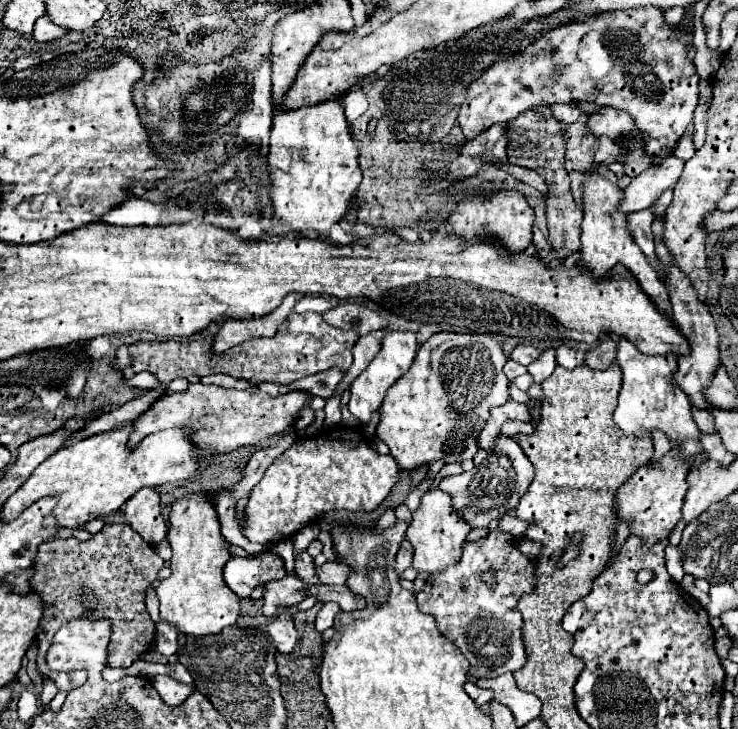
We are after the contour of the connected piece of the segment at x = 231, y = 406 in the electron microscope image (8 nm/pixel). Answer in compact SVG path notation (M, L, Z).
M195 383L181 393L161 395L145 413L141 413L133 421L133 431L129 435L127 445L129 449L135 449L137 443L149 433L179 427L179 429L191 429L189 437L197 449L229 453L237 447L255 445L267 437L287 431L291 423L297 419L299 409L305 407L307 401L309 401L309 393L303 391L271 397L263 393L259 387L237 391L237 389L217 387L217 385Z

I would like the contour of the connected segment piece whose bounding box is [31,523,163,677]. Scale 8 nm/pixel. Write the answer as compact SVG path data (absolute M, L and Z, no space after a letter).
M127 523L105 525L91 541L79 541L71 537L71 539L53 539L53 541L41 543L37 559L35 559L35 575L31 579L31 589L37 591L45 603L45 611L43 611L45 615L37 631L37 645L39 645L37 669L45 677L51 675L47 661L45 661L45 655L51 647L51 639L63 623L71 621L71 617L79 617L79 613L99 613L99 617L107 617L113 621L115 633L111 635L109 651L115 653L115 665L111 667L131 667L141 657L141 653L145 653L151 647L155 639L155 623L149 617L147 607L145 607L145 591L157 579L159 567L163 569L163 559Z

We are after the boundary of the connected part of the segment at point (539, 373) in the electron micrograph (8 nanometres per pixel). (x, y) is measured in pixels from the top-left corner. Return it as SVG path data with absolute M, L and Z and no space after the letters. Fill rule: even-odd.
M545 349L541 355L527 367L527 371L533 375L535 383L543 383L555 369L555 349Z

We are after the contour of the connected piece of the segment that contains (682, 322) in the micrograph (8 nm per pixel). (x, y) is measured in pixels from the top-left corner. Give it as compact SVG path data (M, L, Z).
M655 219L653 221L653 233L655 233L655 245L657 245L657 257L667 265L667 289L669 289L669 297L671 297L671 305L673 305L673 321L679 327L681 335L689 341L691 353L679 357L679 369L675 373L675 381L677 385L689 395L691 403L701 407L707 405L707 399L703 397L703 389L711 383L711 377L715 373L715 365L721 363L719 359L719 335L715 329L715 321L713 315L709 313L709 307L705 303L701 303L699 299L695 299L695 289L691 289L691 281L687 281L685 273L675 269L675 263L671 261L671 253L667 253L667 247L663 245L663 219Z

